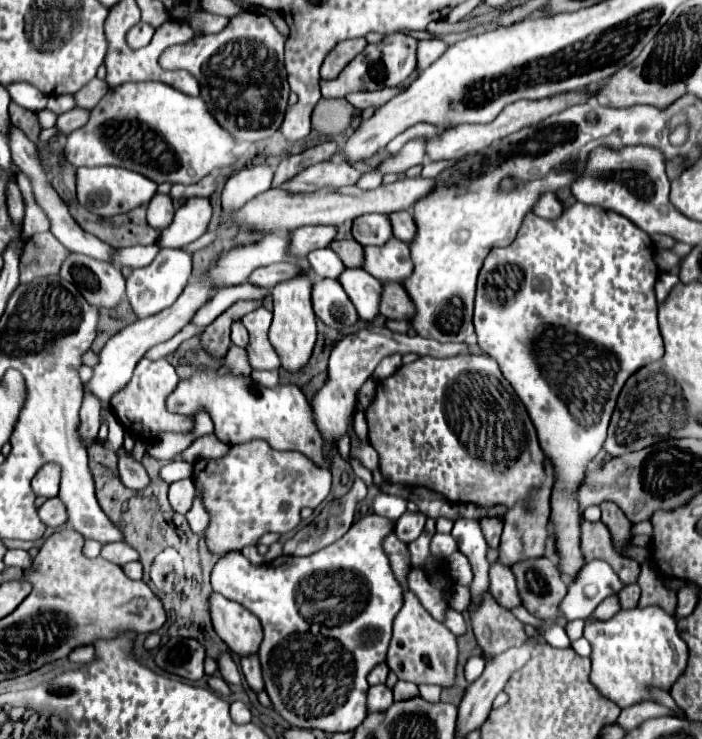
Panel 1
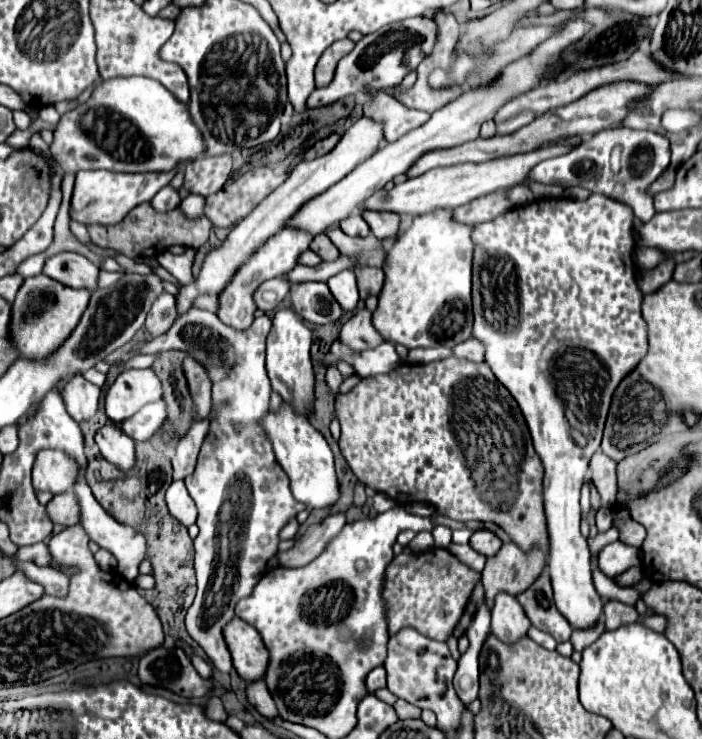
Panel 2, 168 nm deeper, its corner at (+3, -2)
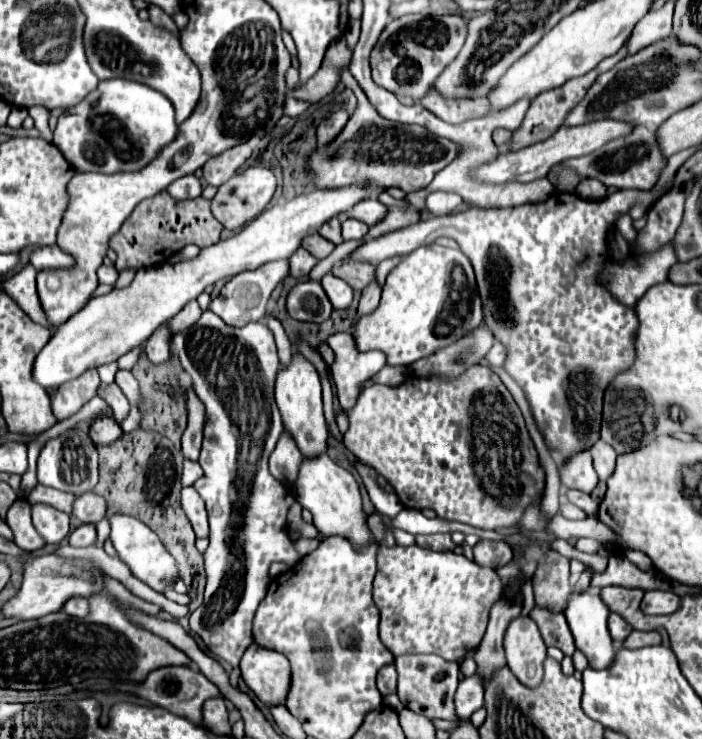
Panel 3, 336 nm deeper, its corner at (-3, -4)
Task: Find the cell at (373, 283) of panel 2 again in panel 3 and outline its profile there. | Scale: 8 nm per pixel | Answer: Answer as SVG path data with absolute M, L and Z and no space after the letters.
M340 262L336 266L332 266L330 270L334 276L342 278L348 286L352 286L352 290L362 290L366 284L370 284L374 280L374 272L376 266L368 264L368 262Z

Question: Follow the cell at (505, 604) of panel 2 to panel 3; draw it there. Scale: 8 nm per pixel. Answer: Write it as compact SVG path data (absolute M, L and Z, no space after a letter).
M516 618L506 634L504 634L506 660L512 674L520 680L520 684L528 688L536 688L544 676L544 658L546 644L540 638L538 626L532 618Z

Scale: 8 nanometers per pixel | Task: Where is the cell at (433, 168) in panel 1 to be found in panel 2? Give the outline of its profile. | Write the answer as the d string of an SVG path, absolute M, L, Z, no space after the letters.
M614 82L614 84L606 84L602 88L596 88L592 92L588 92L586 96L582 96L580 100L568 104L568 106L562 106L558 110L552 110L552 112L546 112L542 116L538 116L536 120L532 120L530 124L522 126L520 130L512 132L512 134L504 134L504 136L492 136L492 138L476 138L476 140L470 140L466 144L460 144L460 146L454 146L454 148L446 148L446 150L434 150L434 152L428 152L426 156L422 156L414 168L408 170L408 176L414 178L414 176L420 176L424 174L426 170L432 170L432 168L440 168L440 166L454 166L454 164L464 164L464 162L488 162L488 160L496 160L496 158L504 158L504 156L514 156L514 154L522 154L522 152L532 152L536 150L538 146L546 144L546 142L558 142L566 136L582 136L584 140L590 138L592 134L604 130L604 128L614 128L614 124L618 126L626 112L632 108L632 106L638 106L642 96L648 92L650 86L644 86L644 84L638 84L638 82Z

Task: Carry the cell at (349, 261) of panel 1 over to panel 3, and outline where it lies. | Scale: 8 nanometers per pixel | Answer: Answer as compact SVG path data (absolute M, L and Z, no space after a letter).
M312 234L312 236L308 236L308 238L304 238L304 242L302 242L302 248L306 248L316 260L322 260L322 258L326 258L332 250L334 250L334 246L332 246L332 242L328 242L326 238L322 238L320 234Z

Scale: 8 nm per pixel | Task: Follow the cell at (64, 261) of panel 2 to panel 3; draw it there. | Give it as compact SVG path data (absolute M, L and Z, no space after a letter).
M46 246L46 248L38 248L30 254L30 264L36 270L48 270L48 268L66 268L72 266L74 260L62 252L58 246Z

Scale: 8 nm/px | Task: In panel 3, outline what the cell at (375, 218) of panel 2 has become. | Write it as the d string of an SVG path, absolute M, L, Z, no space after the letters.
M366 198L364 202L360 202L352 210L348 210L348 214L340 214L340 216L342 218L356 218L356 220L372 226L386 216L386 206L380 204L376 198Z

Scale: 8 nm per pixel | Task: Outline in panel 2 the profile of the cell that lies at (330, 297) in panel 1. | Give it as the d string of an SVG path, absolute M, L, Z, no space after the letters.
M302 282L290 288L292 308L312 324L334 324L342 316L340 304L324 282Z

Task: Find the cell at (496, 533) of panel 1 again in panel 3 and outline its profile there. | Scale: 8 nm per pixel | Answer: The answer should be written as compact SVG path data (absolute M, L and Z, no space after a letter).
M482 540L474 546L474 562L478 566L488 566L488 568L502 568L508 562L512 562L514 554L512 548L506 542L494 542L494 540Z

